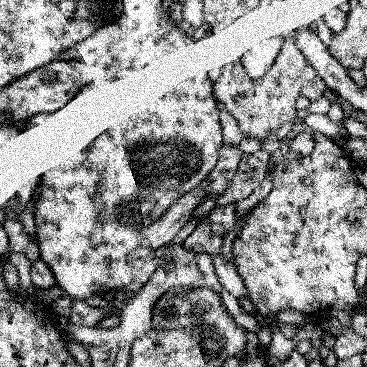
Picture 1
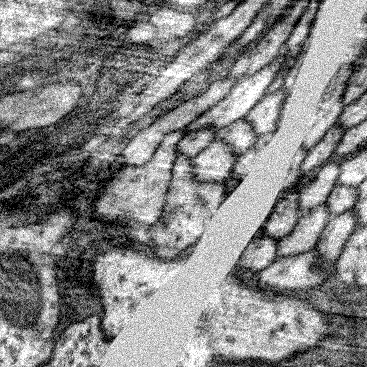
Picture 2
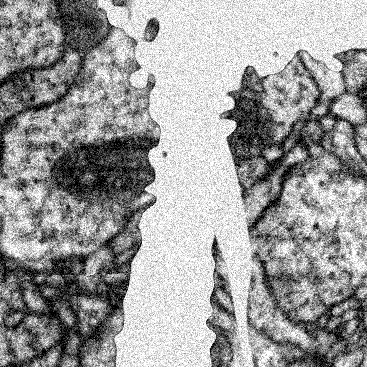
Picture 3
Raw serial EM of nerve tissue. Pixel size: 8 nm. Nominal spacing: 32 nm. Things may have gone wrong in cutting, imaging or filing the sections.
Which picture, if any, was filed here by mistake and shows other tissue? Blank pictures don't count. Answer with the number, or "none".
2

